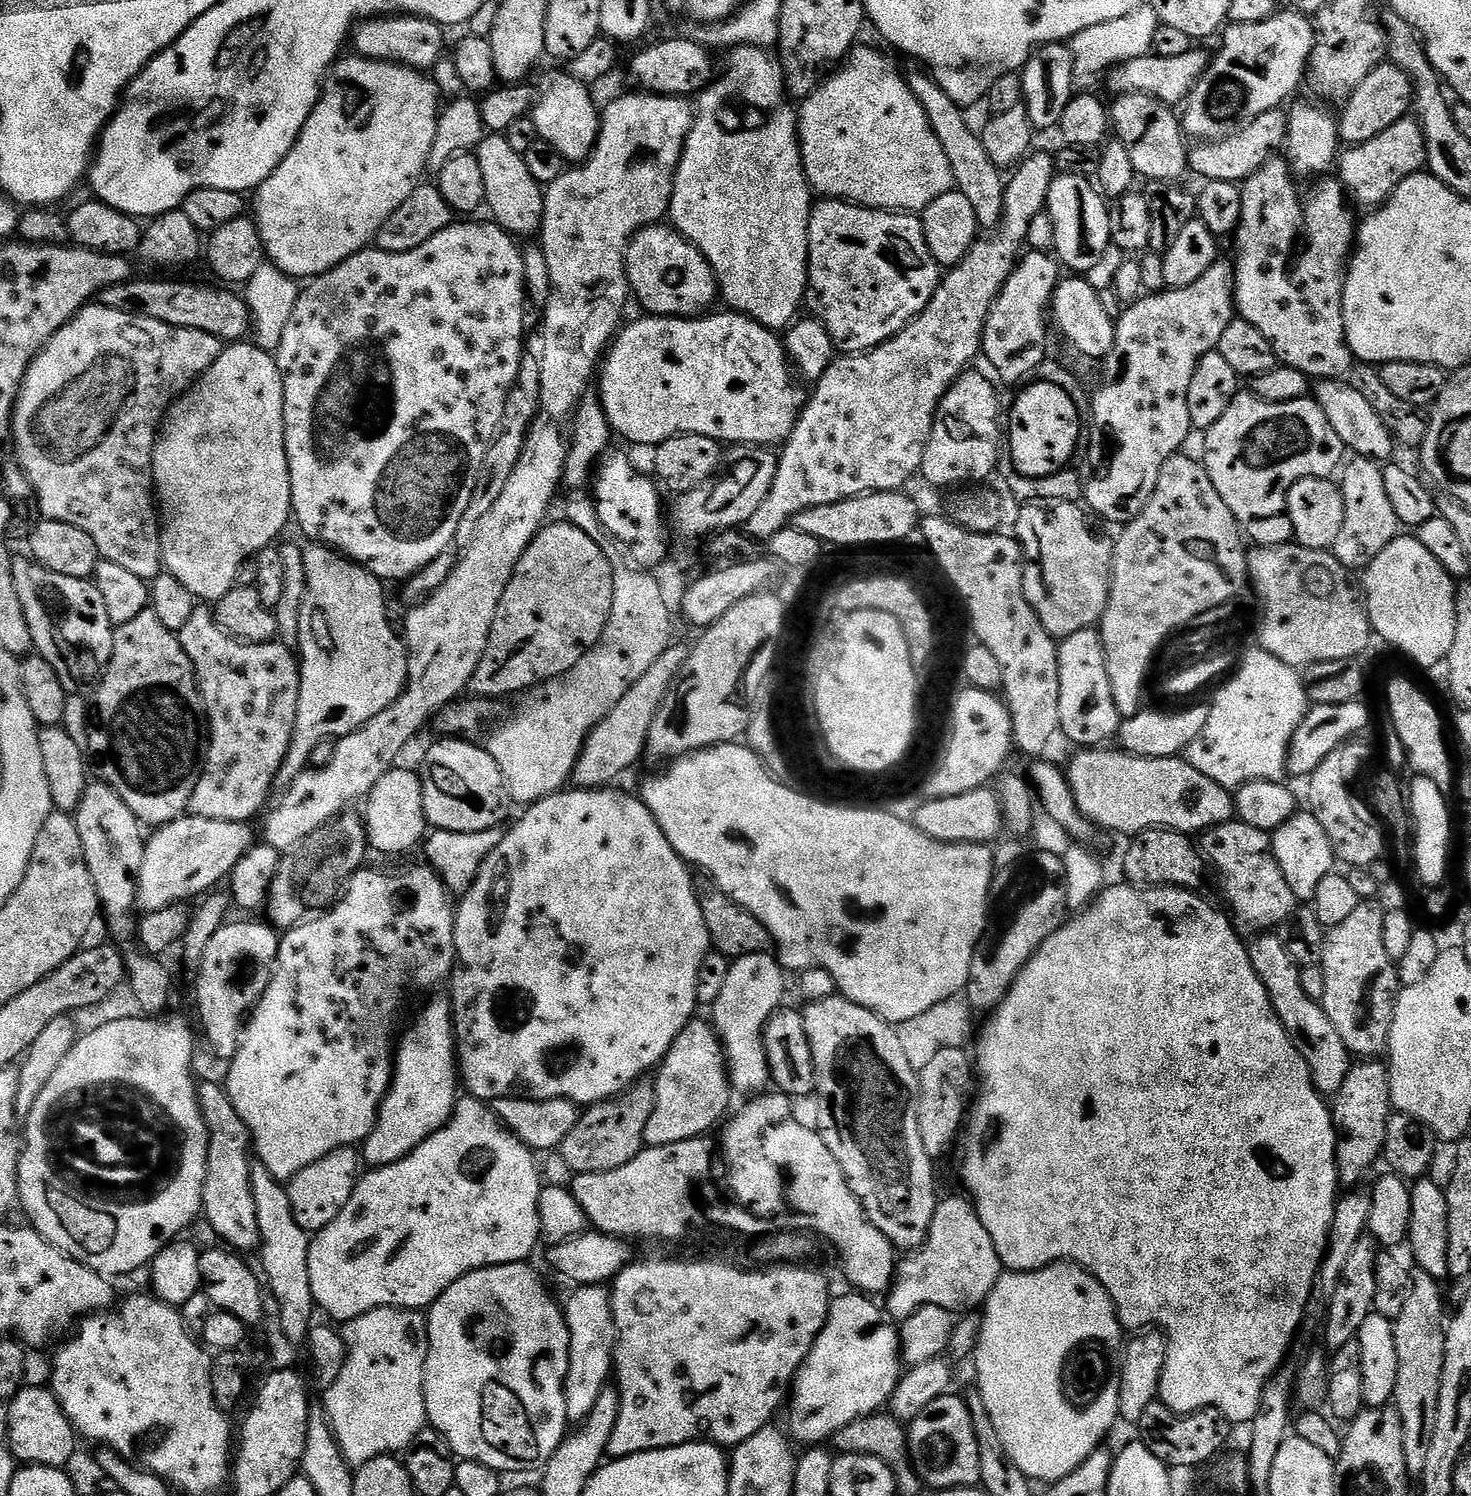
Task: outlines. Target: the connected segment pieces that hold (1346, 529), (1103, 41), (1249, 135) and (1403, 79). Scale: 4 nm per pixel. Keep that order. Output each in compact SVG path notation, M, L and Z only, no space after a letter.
M1353 455L1351 459L1343 465L1344 477L1338 480L1344 499L1344 517L1342 530L1338 530L1338 538L1332 543L1330 551L1344 568L1363 570L1374 562L1374 558L1378 558L1378 554L1382 554L1382 550L1386 550L1386 546L1390 546L1390 542L1398 539L1402 525L1386 495L1384 468L1367 456Z
M1145 2L1142 6L1138 6L1138 10L1122 14L1122 18L1114 18L1110 22L1098 22L1098 26L1086 26L1086 30L1078 30L1078 34L1074 34L1071 40L1067 41L1070 54L1074 58L1075 75L1103 77L1121 64L1149 55L1152 52L1154 30L1158 30L1160 23L1151 3Z
M1283 107L1270 110L1254 122L1238 130L1233 136L1221 140L1205 140L1197 143L1189 151L1188 166L1200 175L1201 181L1243 182L1249 180L1268 160L1273 159L1283 149L1288 139L1288 112Z
M1387 62L1379 64L1350 94L1350 98L1344 101L1342 111L1338 116L1338 127L1340 130L1340 139L1345 145L1355 146L1362 142L1370 142L1386 126L1394 126L1394 122L1405 119L1412 108L1412 83L1410 78L1398 66Z

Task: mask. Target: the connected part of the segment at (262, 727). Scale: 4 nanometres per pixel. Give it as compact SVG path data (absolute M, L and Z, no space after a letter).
M197 606L178 635L196 675L207 735L212 735L206 740L202 767L188 798L188 812L243 824L265 807L268 787L277 779L288 753L300 689L297 653L283 642L250 644L237 640L217 624L208 606Z

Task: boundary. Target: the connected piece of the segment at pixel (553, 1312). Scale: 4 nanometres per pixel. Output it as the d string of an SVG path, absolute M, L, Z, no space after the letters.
M521 1262L518 1264L495 1264L493 1268L480 1268L477 1272L467 1272L462 1278L458 1278L454 1283L440 1295L432 1304L431 1308L427 1309L426 1319L428 1321L428 1353L426 1354L426 1362L424 1363L424 1401L426 1402L426 1414L428 1415L428 1424L435 1428L437 1432L441 1432L445 1442L452 1448L453 1453L461 1461L473 1460L475 1463L484 1464L488 1468L499 1474L505 1472L524 1472L527 1468L543 1465L544 1461L549 1460L554 1454L554 1450L559 1448L561 1442L566 1435L566 1427L569 1425L568 1415L566 1414L566 1404L564 1402L564 1379L566 1378L566 1370L568 1369L568 1347L570 1346L570 1334L568 1333L568 1323L564 1321L564 1313L561 1305L555 1304L552 1301L552 1296L548 1293L546 1285L540 1281L540 1276L531 1268L531 1263Z

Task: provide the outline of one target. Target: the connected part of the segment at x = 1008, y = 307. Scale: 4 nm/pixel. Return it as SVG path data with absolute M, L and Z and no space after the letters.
M1027 251L1017 261L1016 268L988 312L981 351L1008 386L1016 385L1023 374L1036 369L1046 358L1046 311L1061 278L1060 264L1051 253Z

